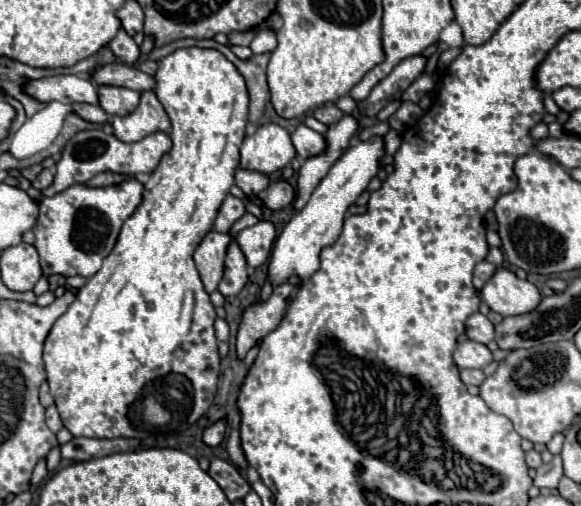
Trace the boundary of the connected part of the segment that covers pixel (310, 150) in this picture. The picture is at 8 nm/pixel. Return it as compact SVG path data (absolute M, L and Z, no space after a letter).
M300 124L300 126L292 132L292 144L294 144L294 148L296 148L296 152L298 152L298 156L300 156L302 160L312 158L312 156L316 156L316 154L322 154L324 148L326 148L324 136L318 134L318 132L314 132L314 130L310 130L310 128L304 126L304 124Z

